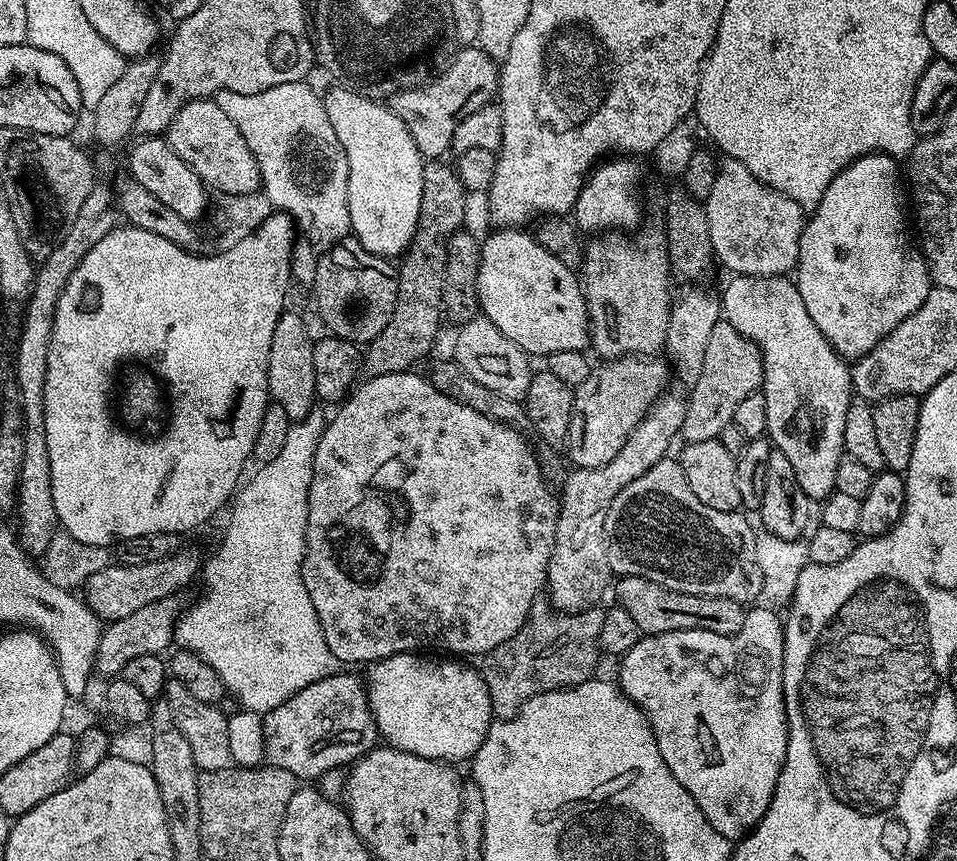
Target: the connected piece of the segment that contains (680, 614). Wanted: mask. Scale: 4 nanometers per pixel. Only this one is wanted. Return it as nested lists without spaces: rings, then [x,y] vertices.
[[[637,576],[619,577],[615,581],[614,592],[615,588],[615,603],[624,608],[626,614],[634,618],[634,622],[638,622],[638,630],[641,634],[657,636],[674,630],[710,630],[710,634],[733,636],[735,632],[742,630],[745,605],[734,602],[730,598],[682,594],[678,590],[663,588],[660,584]]]

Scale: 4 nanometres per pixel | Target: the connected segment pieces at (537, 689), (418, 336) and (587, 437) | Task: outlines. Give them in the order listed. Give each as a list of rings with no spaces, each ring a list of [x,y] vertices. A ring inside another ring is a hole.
[[[537,598],[522,630],[518,630],[514,638],[506,638],[502,646],[494,646],[494,650],[485,652],[479,661],[478,671],[490,694],[493,717],[509,720],[527,700],[538,694],[553,692],[555,688],[573,688],[576,684],[593,679],[597,675],[596,663],[602,659],[600,635],[604,613],[605,609],[600,606],[583,608],[581,612],[557,612],[547,599]]]
[[[430,160],[422,172],[422,201],[419,222],[410,247],[401,257],[397,269],[398,299],[394,314],[385,330],[369,343],[361,361],[361,375],[365,379],[386,374],[407,372],[416,362],[426,357],[438,334],[442,321],[442,282],[445,276],[446,250],[453,233],[463,227],[466,214],[465,191],[455,169],[440,160]]]
[[[621,356],[618,360],[609,360],[601,363],[599,366],[593,367],[591,374],[586,378],[586,382],[582,382],[574,390],[574,406],[572,407],[572,417],[570,418],[570,430],[568,431],[568,442],[566,445],[566,456],[573,461],[571,462],[577,468],[597,468],[606,462],[610,462],[610,458],[614,458],[614,454],[618,454],[618,450],[622,450],[622,446],[626,442],[626,438],[630,438],[630,434],[638,426],[638,422],[642,422],[642,418],[646,418],[646,414],[652,409],[653,404],[669,391],[668,372],[670,376],[670,364],[667,359],[661,358],[645,358],[643,356]]]

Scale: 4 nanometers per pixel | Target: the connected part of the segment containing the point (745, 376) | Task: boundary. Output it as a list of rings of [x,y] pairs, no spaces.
[[[721,318],[710,330],[710,338],[706,341],[706,358],[702,362],[702,374],[698,374],[694,387],[691,389],[692,397],[687,397],[686,418],[680,427],[680,436],[689,444],[694,442],[706,442],[720,437],[726,425],[732,422],[734,410],[754,391],[757,391],[764,383],[764,358],[760,349],[752,340],[747,340],[734,326],[730,326],[727,320]]]

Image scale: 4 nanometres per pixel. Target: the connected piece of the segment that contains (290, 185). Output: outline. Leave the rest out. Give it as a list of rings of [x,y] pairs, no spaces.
[[[299,80],[286,82],[282,86],[274,86],[270,90],[262,90],[258,94],[234,94],[233,92],[217,92],[214,99],[216,105],[238,126],[242,138],[246,138],[246,146],[254,154],[260,167],[262,193],[277,212],[284,212],[292,217],[298,235],[292,249],[292,279],[298,285],[311,285],[316,277],[316,267],[323,252],[328,252],[341,243],[351,233],[350,206],[348,205],[348,163],[346,150],[342,150],[342,142],[338,142],[338,134],[334,134],[334,126],[330,126],[330,118],[326,118],[323,99],[311,88],[311,83]]]

